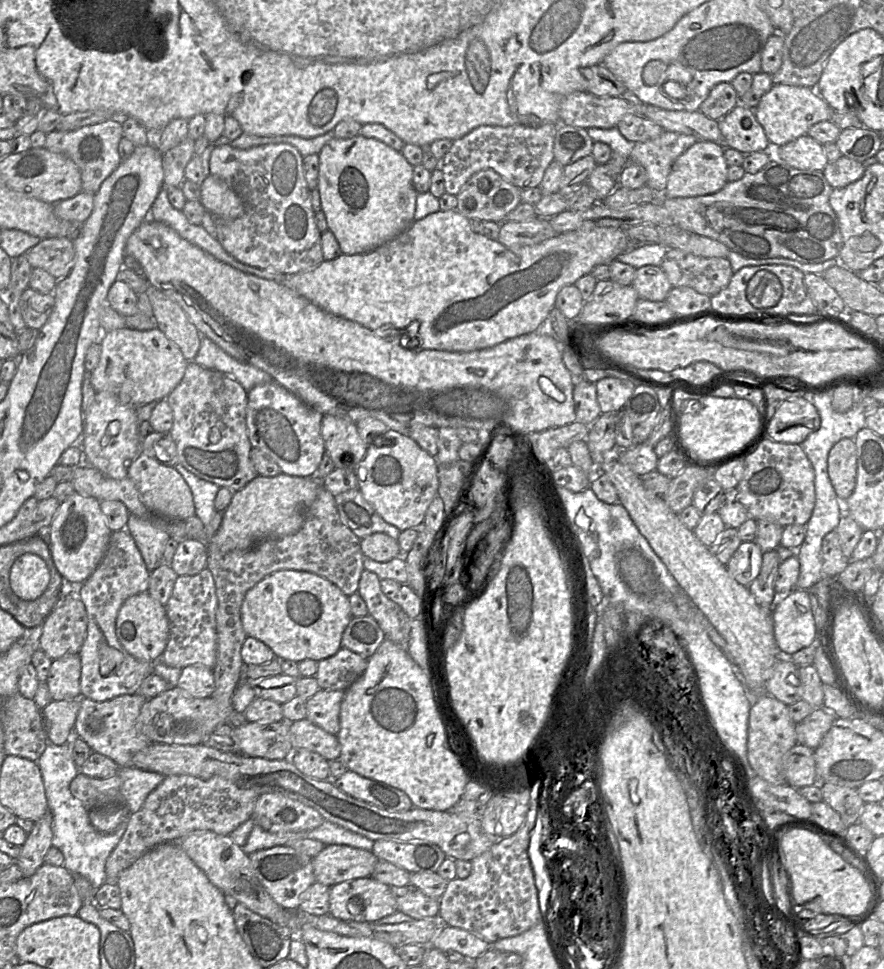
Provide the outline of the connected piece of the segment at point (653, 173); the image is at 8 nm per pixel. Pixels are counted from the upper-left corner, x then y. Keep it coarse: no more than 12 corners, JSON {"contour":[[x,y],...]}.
{"contour":[[664,131],[637,142],[629,162],[663,193],[673,163],[697,141]]}

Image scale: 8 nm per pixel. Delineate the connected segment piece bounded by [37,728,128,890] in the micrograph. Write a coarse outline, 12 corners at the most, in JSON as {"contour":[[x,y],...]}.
{"contour":[[74,728],[37,760],[63,866],[94,889],[128,822],[112,833],[91,824],[70,792],[79,773]]}

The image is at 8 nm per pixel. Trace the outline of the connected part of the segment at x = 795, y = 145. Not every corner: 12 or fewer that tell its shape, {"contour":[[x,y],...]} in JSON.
{"contour":[[808,135],[779,147],[800,170],[823,171],[823,145]]}

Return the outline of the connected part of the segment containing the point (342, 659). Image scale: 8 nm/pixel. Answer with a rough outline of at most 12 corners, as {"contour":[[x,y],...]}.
{"contour":[[341,647],[318,662],[321,690],[346,691],[368,659]]}

